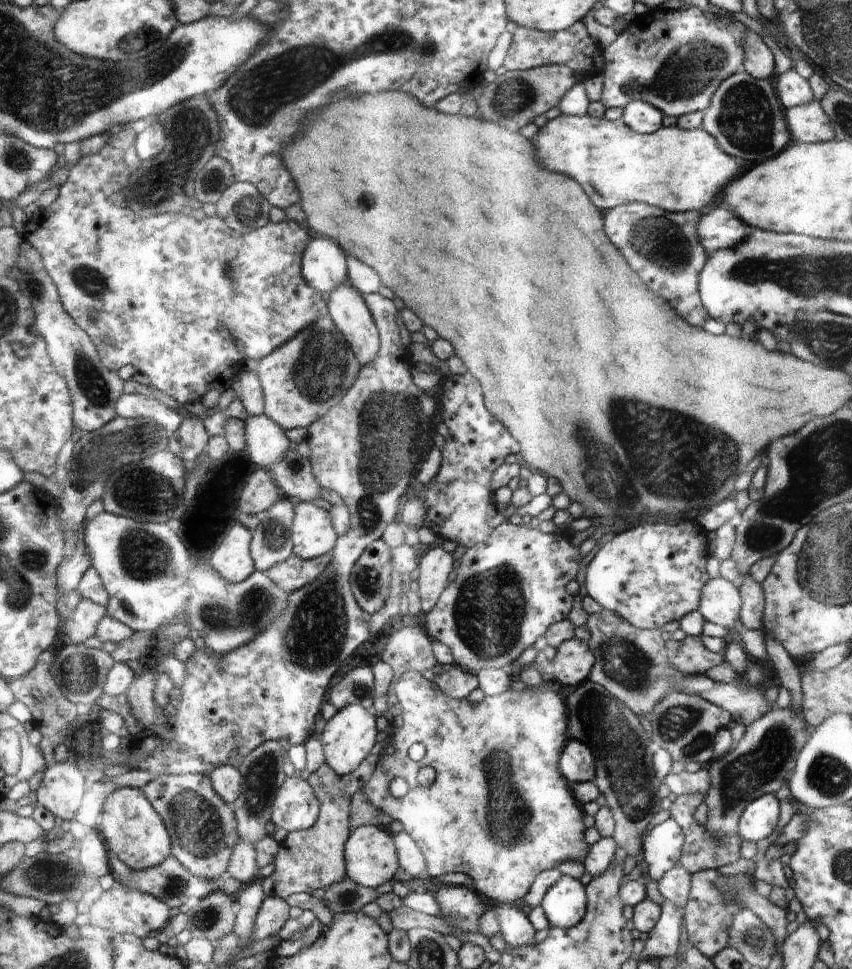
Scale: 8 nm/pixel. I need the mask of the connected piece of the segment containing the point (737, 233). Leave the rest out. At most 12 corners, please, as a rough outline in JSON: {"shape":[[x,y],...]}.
{"shape":[[726,208],[702,216],[702,244],[740,244],[746,226]]}

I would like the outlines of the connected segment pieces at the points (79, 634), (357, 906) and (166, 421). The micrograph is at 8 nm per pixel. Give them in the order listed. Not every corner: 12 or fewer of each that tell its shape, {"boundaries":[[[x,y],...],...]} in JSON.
{"boundaries":[[[82,598],[67,640],[85,643],[108,614],[104,604]],[[349,876],[325,889],[321,901],[333,914],[362,910],[362,886]],[[125,393],[118,417],[150,418],[169,431],[180,430],[186,417],[160,399]]]}

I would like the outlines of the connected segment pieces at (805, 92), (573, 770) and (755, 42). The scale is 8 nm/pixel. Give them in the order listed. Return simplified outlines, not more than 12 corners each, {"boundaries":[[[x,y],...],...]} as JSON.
{"boundaries":[[[793,68],[776,83],[787,109],[813,99],[808,80]],[[570,740],[562,772],[570,782],[594,780],[594,754]],[[746,32],[746,68],[774,78],[774,58],[762,38]]]}

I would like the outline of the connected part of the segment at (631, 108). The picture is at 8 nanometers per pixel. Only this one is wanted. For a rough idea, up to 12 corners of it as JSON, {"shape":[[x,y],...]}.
{"shape":[[647,102],[624,107],[622,122],[642,134],[663,126],[663,114]]}

